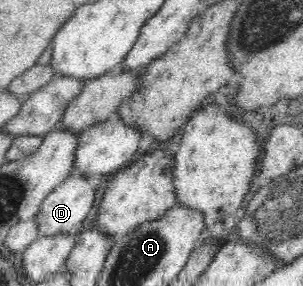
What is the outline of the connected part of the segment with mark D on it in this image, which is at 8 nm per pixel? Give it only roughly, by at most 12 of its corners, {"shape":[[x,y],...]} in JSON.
{"shape":[[72,174],[34,215],[39,238],[73,235],[97,181]]}

